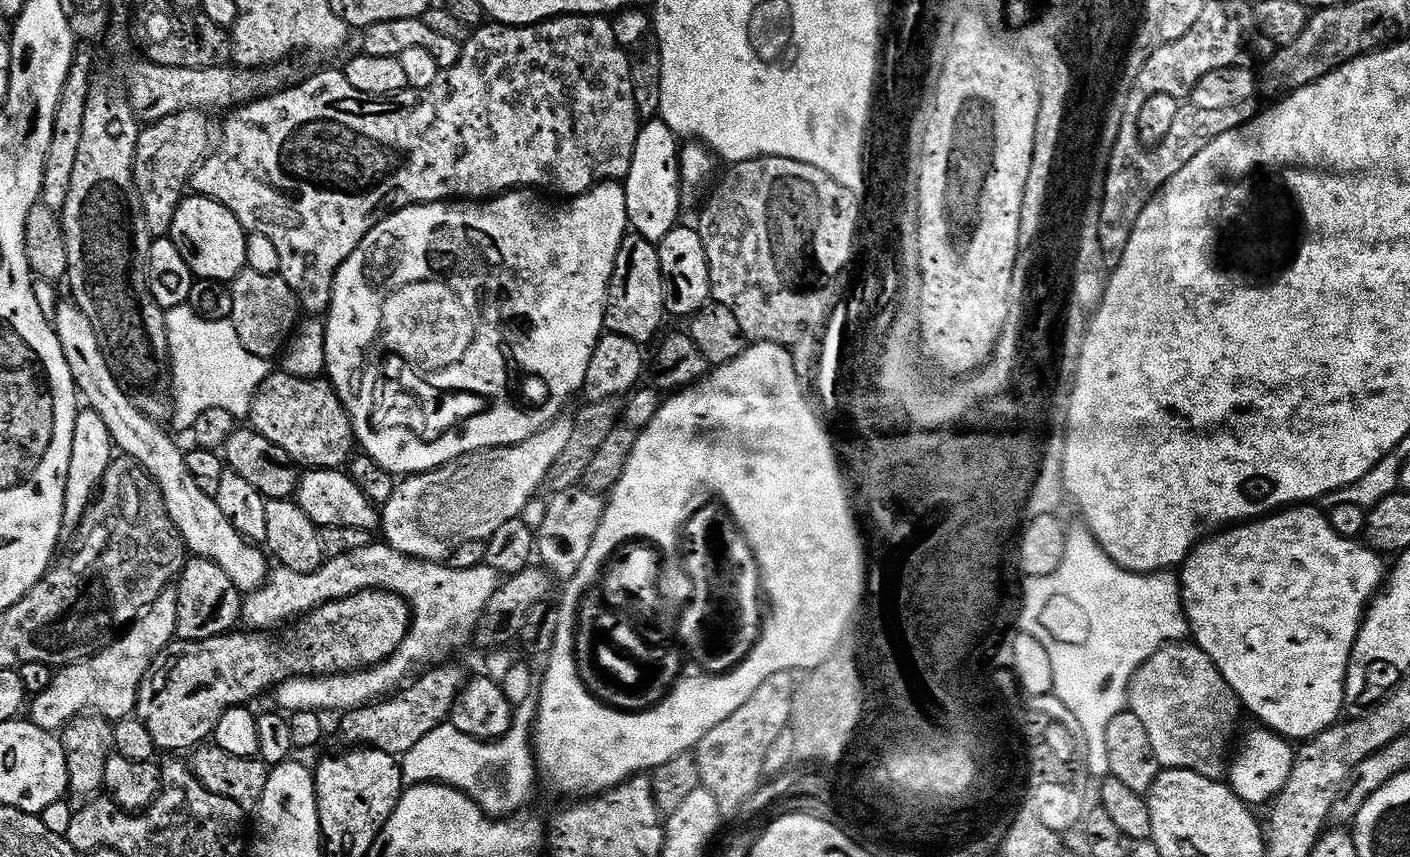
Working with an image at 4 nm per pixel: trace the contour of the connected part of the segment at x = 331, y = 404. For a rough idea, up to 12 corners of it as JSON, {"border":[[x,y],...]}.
{"border":[[274,372],[246,420],[281,466],[326,470],[345,439],[327,383]]}

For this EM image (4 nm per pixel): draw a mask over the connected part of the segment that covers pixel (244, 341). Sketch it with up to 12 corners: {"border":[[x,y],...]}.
{"border":[[276,274],[231,281],[228,320],[245,357],[271,361],[298,301]]}

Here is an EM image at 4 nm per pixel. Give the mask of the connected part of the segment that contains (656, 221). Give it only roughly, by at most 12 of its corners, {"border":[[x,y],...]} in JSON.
{"border":[[647,121],[622,184],[631,231],[659,245],[677,227],[678,138]]}

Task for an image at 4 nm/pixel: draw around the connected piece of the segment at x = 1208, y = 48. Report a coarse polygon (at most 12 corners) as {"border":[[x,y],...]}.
{"border":[[1224,4],[1150,54],[1125,107],[1133,133],[1154,96],[1185,99],[1204,75],[1232,70],[1244,32]]}

